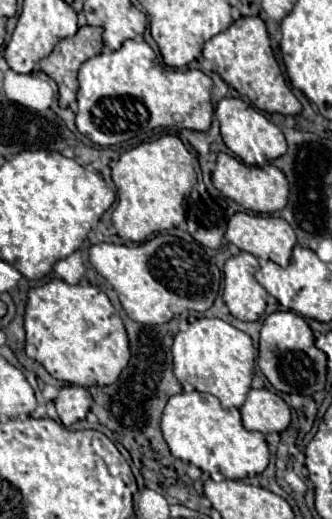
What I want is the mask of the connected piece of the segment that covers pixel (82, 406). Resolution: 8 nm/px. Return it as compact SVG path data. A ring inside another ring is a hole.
M68 384L68 386L60 388L60 394L54 400L54 404L56 404L56 412L62 420L62 424L72 426L74 422L86 418L90 404L92 404L92 396L86 388Z

